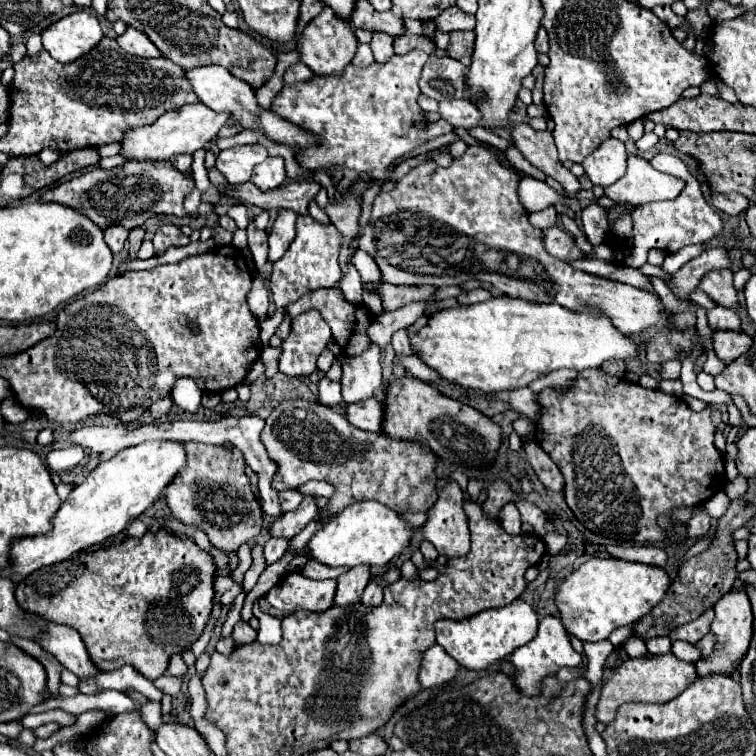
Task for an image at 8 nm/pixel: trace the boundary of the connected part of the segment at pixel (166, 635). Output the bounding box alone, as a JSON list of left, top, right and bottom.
[14,531,214,681]

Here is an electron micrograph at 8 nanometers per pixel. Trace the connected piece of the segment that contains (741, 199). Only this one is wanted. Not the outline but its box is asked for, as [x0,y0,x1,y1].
[712,193,750,217]

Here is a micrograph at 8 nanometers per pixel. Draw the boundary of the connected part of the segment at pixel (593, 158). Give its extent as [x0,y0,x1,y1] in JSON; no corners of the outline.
[582,137,626,187]

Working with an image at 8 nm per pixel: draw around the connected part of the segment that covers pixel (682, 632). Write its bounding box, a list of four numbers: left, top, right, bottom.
[672,609,714,643]

